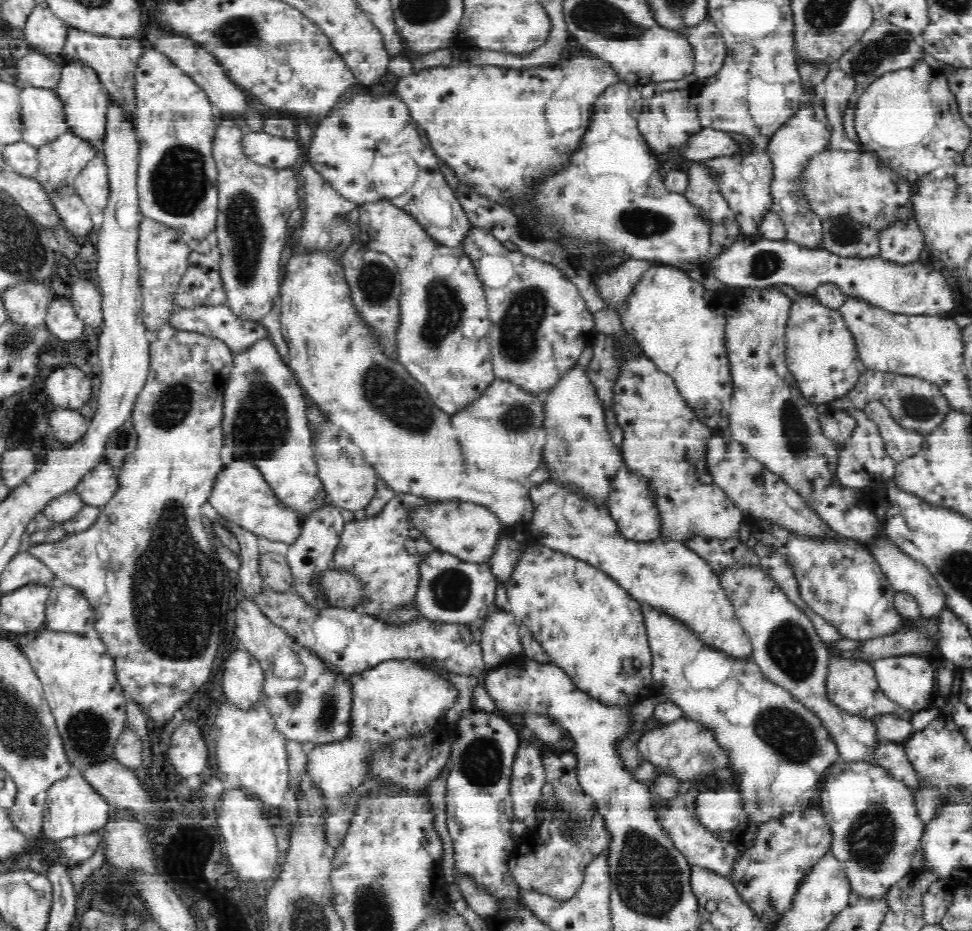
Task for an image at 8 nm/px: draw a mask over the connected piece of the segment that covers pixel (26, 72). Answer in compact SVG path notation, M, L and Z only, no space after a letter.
M33 51L18 61L18 78L22 85L55 90L61 79L62 69L57 62Z

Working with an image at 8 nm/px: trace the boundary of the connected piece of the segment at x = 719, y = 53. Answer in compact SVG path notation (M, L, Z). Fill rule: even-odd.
M707 17L691 26L684 26L679 31L693 47L695 59L693 73L687 74L682 80L674 80L674 82L670 80L670 82L646 84L641 91L642 98L652 97L656 94L656 90L686 89L695 82L699 86L701 82L715 77L723 69L730 52L726 47L722 29L710 21L710 18Z

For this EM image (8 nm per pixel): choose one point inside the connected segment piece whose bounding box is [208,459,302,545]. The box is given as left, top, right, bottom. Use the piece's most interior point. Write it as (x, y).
(239, 493)

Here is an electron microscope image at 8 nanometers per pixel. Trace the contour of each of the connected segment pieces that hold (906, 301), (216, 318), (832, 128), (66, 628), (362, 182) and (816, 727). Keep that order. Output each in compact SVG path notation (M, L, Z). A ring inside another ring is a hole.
M743 238L720 254L714 255L704 266L707 278L718 280L730 288L761 289L778 284L793 286L801 295L812 294L821 284L836 285L846 296L860 296L874 306L881 306L896 314L944 317L955 314L952 289L942 274L929 264L900 266L884 262L880 257L842 258L822 249L807 249L788 239L783 241Z
M174 304L166 325L187 333L200 333L207 337L223 340L234 353L254 344L256 340L268 336L265 327L257 321L240 318L228 305L182 307Z
M836 67L824 78L824 104L820 106L827 118L826 130L831 132L829 146L836 150L860 150L860 143L852 142L843 128L844 113L853 92L854 80Z
M54 585L45 610L42 630L84 634L93 628L94 612L76 589Z
M386 70L386 74L378 78L378 82L369 85L365 82L350 82L350 86L342 90L338 102L330 108L328 116L318 122L318 128L314 130L310 140L307 162L320 179L345 201L360 206L390 198L395 201L388 203L412 215L428 237L449 247L460 247L466 232L472 226L454 195L455 192L446 183L438 157L434 156L430 144L422 140L422 130L411 118L410 106L398 94L398 82L402 77L394 74L394 71ZM410 162L420 168L413 186L402 195L398 192L384 196L380 190L394 188L398 180L390 172L390 164L400 166L400 170L408 170L408 166L412 166ZM428 188L436 190L436 194L450 206L450 218L446 222L442 222L440 212L430 212L430 220L426 219L428 208L424 208L424 192Z
M643 607L645 627L653 654L652 683L662 686L662 693L671 703L677 704L685 716L701 722L717 731L718 743L734 755L732 767L736 773L743 800L744 820L752 824L778 819L791 811L808 808L817 793L820 777L827 773L830 765L839 761L837 746L830 740L826 729L804 705L800 704L787 690L776 686L764 676L754 661L734 661L718 651L707 648L684 629L678 621L670 620L664 613Z

